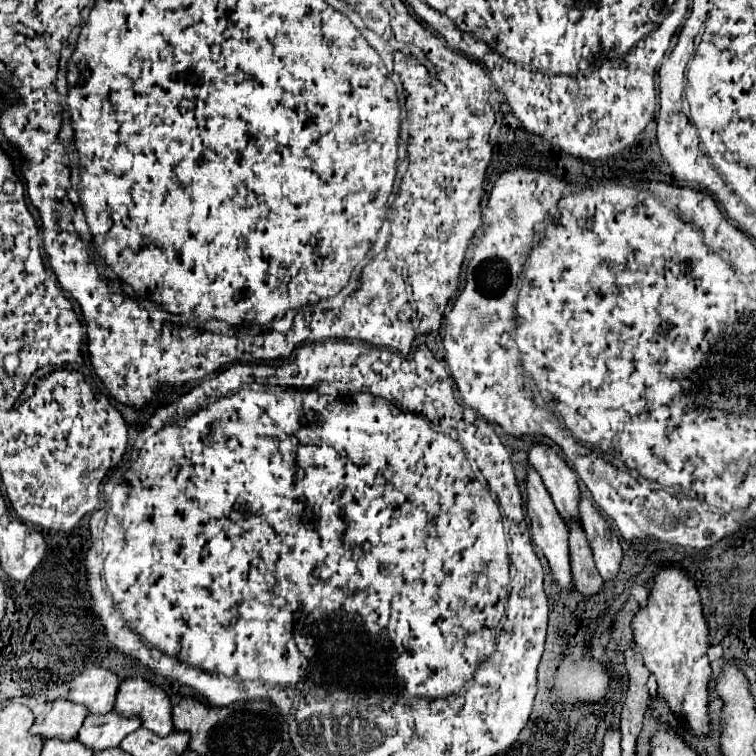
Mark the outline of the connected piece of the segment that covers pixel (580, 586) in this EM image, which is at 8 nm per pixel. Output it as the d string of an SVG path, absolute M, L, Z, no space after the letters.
M577 523L569 525L569 551L571 551L571 567L573 567L573 581L581 595L593 597L601 591L603 579L595 569L591 549L587 545L587 537Z

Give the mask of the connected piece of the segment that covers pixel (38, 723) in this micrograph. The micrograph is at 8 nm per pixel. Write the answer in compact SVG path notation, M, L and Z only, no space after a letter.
M57 699L53 703L47 703L45 711L35 719L35 725L31 727L31 731L39 733L45 739L51 739L51 737L75 739L87 715L89 713L85 705L73 703L69 699Z

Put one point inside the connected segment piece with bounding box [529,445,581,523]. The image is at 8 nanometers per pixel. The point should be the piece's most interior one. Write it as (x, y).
(559, 479)

